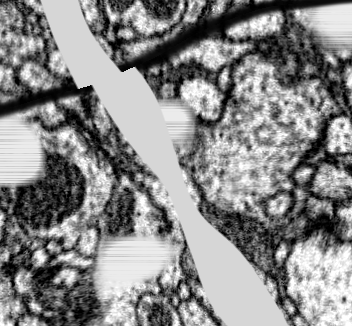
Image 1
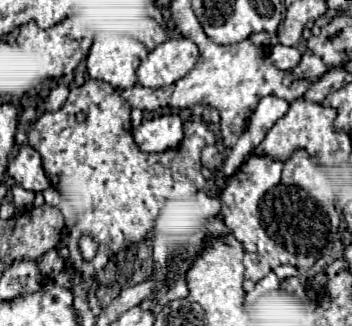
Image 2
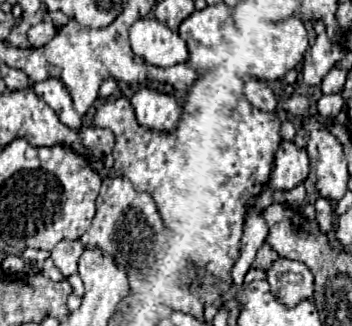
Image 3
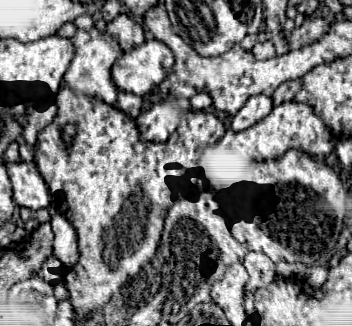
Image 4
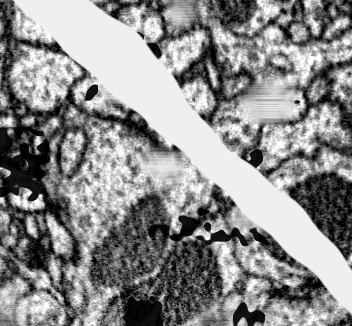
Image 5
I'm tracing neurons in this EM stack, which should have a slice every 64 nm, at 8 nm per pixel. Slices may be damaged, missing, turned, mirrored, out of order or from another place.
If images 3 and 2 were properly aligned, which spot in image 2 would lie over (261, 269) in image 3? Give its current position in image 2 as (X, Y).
(48, 277)

